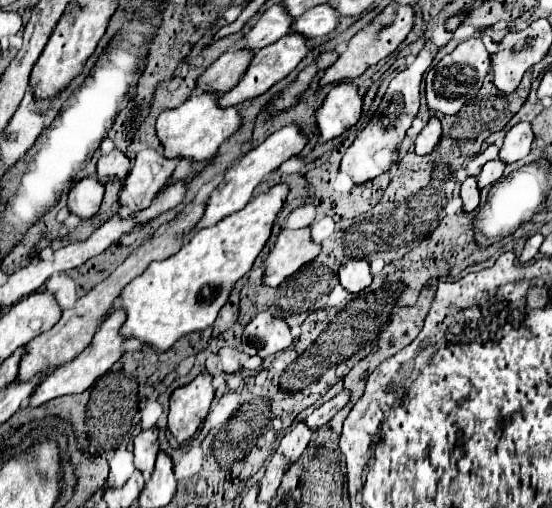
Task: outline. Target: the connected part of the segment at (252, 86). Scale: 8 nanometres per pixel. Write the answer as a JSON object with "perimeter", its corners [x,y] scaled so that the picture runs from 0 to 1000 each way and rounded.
{"perimeter":[[[527,63],[527,67],[513,71],[509,79],[502,79],[498,87],[480,91],[476,98],[469,98],[469,102],[462,106],[462,114],[455,118],[455,130],[447,134],[444,150],[437,154],[437,161],[433,161],[422,177],[408,181],[408,185],[397,193],[397,205],[404,205],[404,209],[433,209],[433,205],[437,205],[440,197],[447,197],[447,193],[466,193],[466,189],[473,189],[473,185],[484,181],[495,165],[502,165],[505,157],[513,157],[516,150],[524,150],[524,146],[534,138],[534,130],[538,130],[563,98],[567,98],[567,91],[560,91],[560,75],[556,75],[556,71],[545,71],[542,63]]]}

